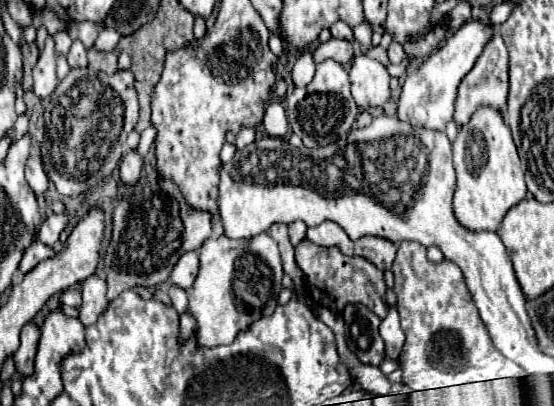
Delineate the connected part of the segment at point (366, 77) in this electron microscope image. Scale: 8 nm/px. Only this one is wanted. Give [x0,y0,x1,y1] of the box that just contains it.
[350,55,392,109]

